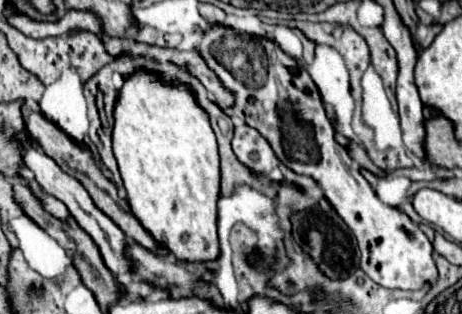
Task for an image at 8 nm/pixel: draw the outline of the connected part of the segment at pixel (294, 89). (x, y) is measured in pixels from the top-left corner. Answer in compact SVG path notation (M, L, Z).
M225 27L207 29L201 43L201 55L205 57L207 65L219 75L223 85L235 93L235 107L223 107L223 111L227 115L243 113L245 123L257 129L271 143L281 163L285 163L295 173L313 177L325 189L327 199L359 243L361 269L375 283L387 289L423 289L427 283L435 283L439 279L439 271L433 261L431 241L405 213L385 205L375 195L371 185L359 173L359 163L353 161L339 143L335 143L331 121L325 113L317 85L313 83L307 69L303 69L273 41L261 39L267 57L267 75L259 75L257 79L249 79L249 83L241 83L241 79L217 63L217 57L211 49L217 39L229 35L227 31L229 29Z

